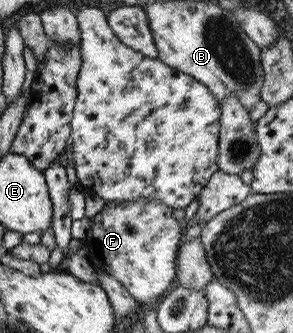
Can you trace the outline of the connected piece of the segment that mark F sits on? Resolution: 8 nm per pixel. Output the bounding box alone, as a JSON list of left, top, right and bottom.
[83,199,183,304]

